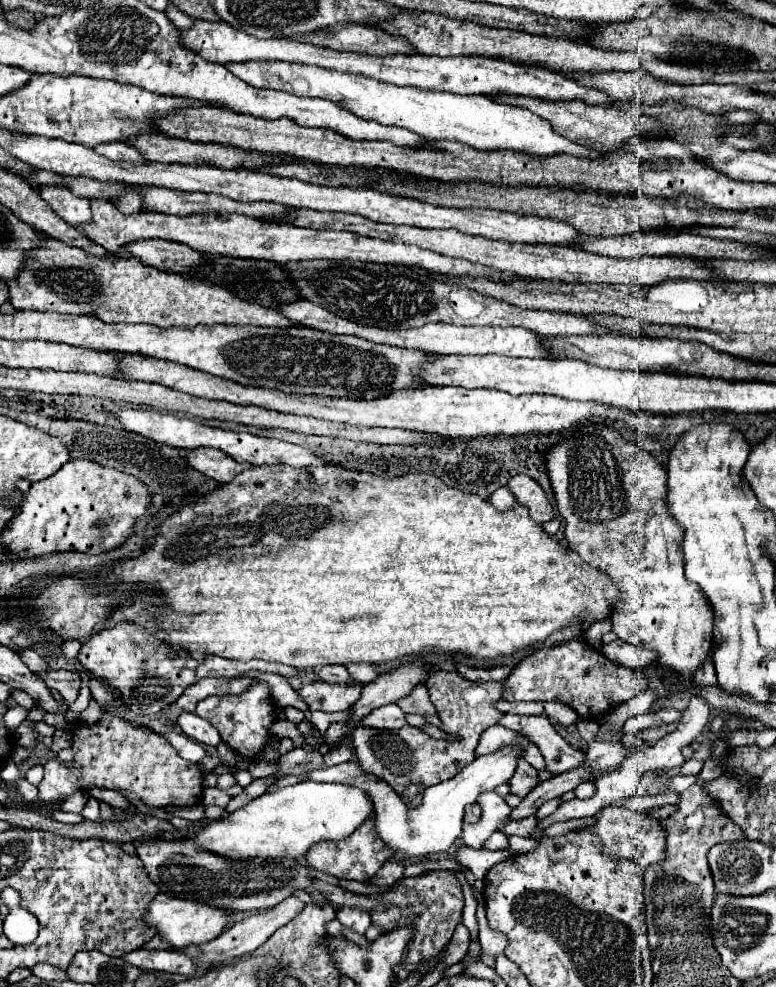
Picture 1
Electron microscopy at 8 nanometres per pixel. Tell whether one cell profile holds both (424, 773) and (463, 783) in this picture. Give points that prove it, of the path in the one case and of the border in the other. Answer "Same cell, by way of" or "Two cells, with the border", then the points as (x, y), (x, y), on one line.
Two cells, with the border (423, 791), (427, 787), (432, 787), (440, 782), (452, 779), (467, 765), (470, 765), (476, 757)

